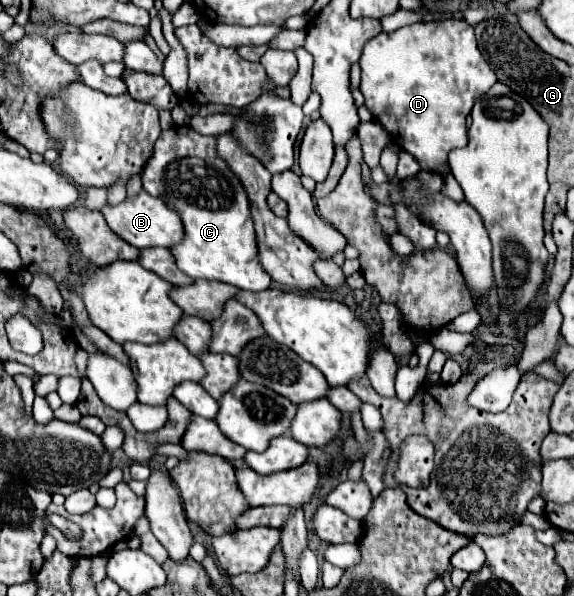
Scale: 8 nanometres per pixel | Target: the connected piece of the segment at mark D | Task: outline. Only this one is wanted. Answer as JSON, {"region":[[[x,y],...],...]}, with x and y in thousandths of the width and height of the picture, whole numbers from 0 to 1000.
{"region":[[[794,29],[753,39],[718,39],[683,55],[666,52],[659,62],[638,72],[627,96],[627,112],[627,153],[638,166],[638,183],[679,223],[683,240],[721,260],[732,280],[742,287],[760,287],[760,280],[777,270],[784,250],[812,243],[812,196],[822,186],[826,169],[864,139],[864,122],[833,86],[826,45]]]}

